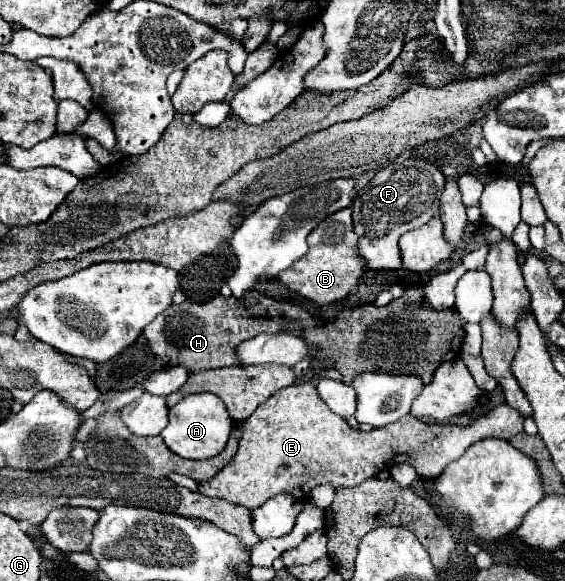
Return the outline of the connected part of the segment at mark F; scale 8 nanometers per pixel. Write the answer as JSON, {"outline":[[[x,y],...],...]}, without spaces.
{"outline":[[[398,158],[378,170],[378,174],[358,190],[358,196],[352,202],[352,218],[354,232],[358,234],[358,256],[366,270],[394,270],[402,266],[398,238],[412,228],[424,226],[438,214],[444,184],[444,174],[428,160]]]}

